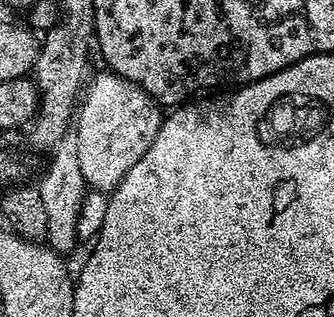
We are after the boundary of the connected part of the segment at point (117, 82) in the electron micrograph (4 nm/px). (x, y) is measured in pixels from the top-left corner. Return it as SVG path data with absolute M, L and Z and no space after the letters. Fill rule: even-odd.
M103 70L87 85L74 120L78 138L78 161L89 189L111 194L126 178L130 166L150 150L150 142L160 129L161 105L152 95L117 72ZM89 87L89 88L88 88Z

